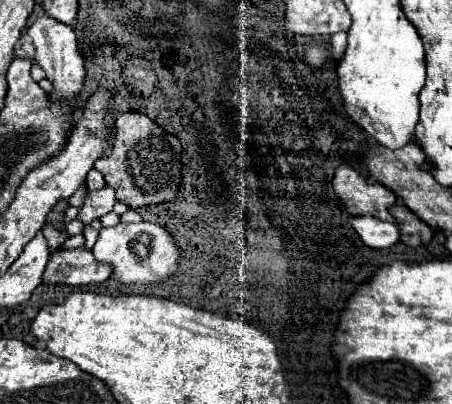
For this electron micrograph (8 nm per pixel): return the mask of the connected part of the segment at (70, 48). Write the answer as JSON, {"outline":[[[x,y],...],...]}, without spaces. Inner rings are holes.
{"outline":[[[42,16],[38,18],[30,28],[28,28],[28,36],[32,38],[34,46],[36,46],[36,64],[40,64],[46,72],[46,78],[54,82],[54,90],[50,92],[52,98],[66,98],[68,102],[74,102],[74,94],[78,94],[82,90],[82,80],[84,80],[84,62],[82,56],[78,52],[76,46],[76,34],[72,30],[72,26],[60,24],[54,18]]]}

